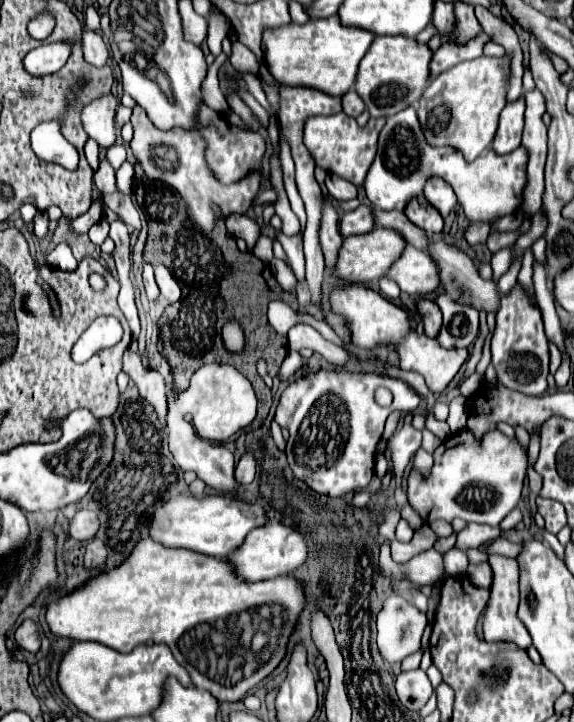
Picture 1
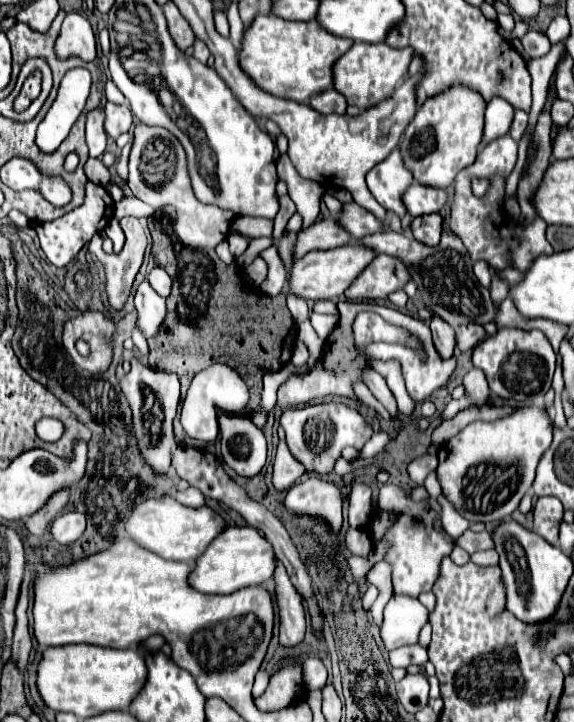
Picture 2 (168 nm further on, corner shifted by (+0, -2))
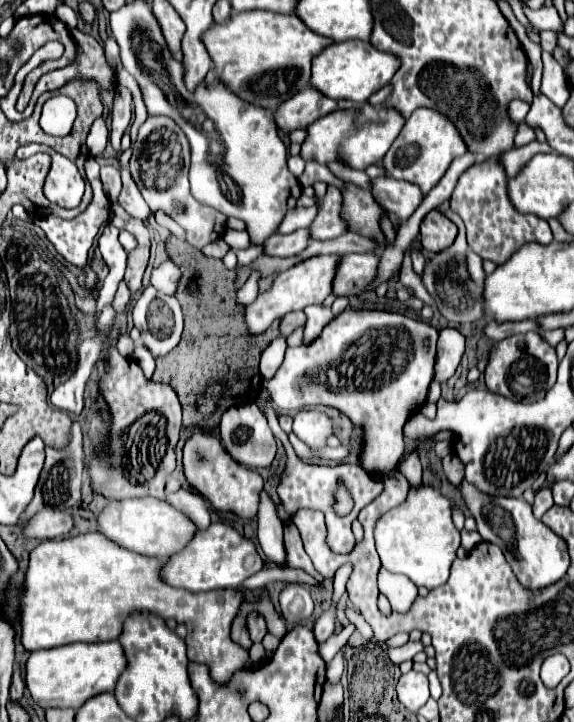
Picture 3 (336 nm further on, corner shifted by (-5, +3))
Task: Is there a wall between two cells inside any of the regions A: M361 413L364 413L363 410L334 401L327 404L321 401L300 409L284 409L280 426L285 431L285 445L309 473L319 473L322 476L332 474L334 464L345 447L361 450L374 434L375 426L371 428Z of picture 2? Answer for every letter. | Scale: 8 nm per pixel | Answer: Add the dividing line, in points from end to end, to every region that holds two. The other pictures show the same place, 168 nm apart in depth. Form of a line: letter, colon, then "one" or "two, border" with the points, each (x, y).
A: one

